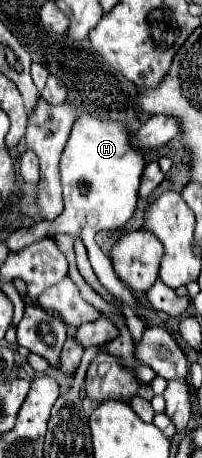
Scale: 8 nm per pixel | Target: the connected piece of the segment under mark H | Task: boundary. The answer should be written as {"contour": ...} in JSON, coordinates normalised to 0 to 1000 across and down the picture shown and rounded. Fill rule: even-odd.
{"contour":[[[401,249],[361,284],[342,293],[332,319],[302,336],[292,380],[302,380],[302,415],[312,415],[312,463],[272,489],[213,485],[233,511],[351,511],[361,520],[401,520],[431,537],[450,581],[490,607],[490,616],[619,668],[639,668],[668,690],[728,712],[728,694],[698,686],[698,659],[649,642],[649,633],[569,603],[550,568],[510,555],[490,537],[470,537],[470,511],[500,502],[579,502],[609,493],[678,445],[688,428],[688,389],[708,380],[708,328],[649,323],[649,297],[599,266],[490,262],[441,249]]]}

